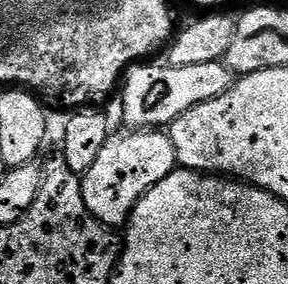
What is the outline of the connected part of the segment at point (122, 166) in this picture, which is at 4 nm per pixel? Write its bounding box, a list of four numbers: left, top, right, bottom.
[81,129,177,227]

